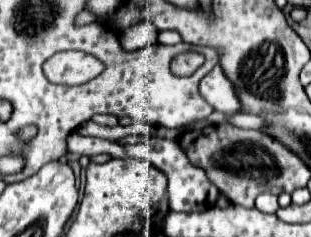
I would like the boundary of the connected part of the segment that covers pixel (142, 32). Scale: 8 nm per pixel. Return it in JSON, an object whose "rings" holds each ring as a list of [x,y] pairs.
{"rings":[[[141,22],[141,24],[135,24],[129,30],[125,30],[119,36],[119,42],[121,42],[123,50],[139,50],[139,48],[143,48],[147,44],[157,42],[157,30],[155,30],[155,26],[151,22],[149,24]]]}

